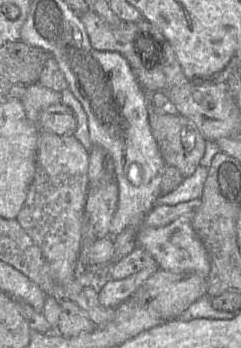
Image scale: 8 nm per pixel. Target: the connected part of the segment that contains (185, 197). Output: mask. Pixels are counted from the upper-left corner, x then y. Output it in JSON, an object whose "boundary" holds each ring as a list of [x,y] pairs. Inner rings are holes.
{"boundary":[[[198,165],[192,175],[183,181],[171,192],[161,194],[154,202],[154,207],[161,205],[176,205],[194,199],[200,199],[208,168]]]}

